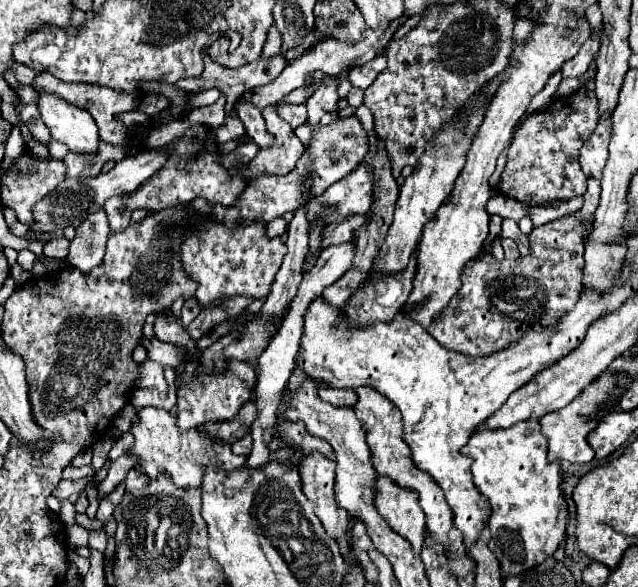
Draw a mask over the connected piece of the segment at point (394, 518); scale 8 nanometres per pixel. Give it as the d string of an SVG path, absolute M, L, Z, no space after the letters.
M382 474L378 476L376 484L380 488L380 500L376 502L376 508L380 508L384 518L388 518L392 530L404 536L418 554L424 544L424 512L418 504L418 494Z

